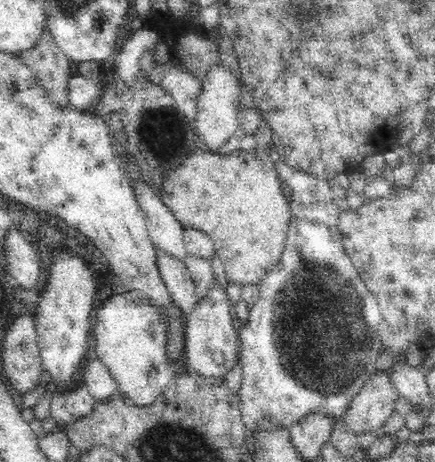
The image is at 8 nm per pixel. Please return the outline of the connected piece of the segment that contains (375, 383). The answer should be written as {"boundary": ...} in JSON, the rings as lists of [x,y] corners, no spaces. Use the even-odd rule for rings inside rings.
{"boundary":[[[392,368],[377,371],[354,397],[349,410],[341,418],[341,421],[349,425],[351,431],[357,434],[374,432],[391,418],[393,412],[399,411],[396,403],[401,397],[391,374]]]}

